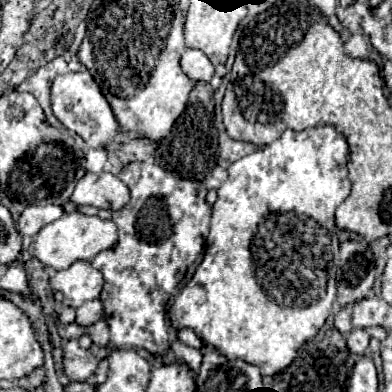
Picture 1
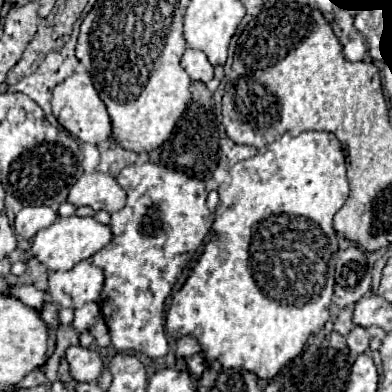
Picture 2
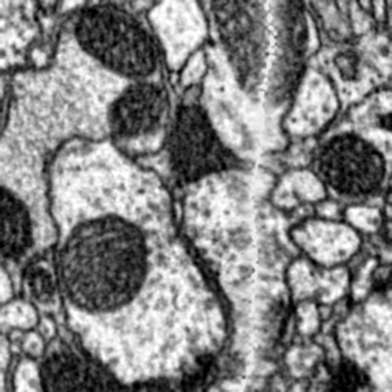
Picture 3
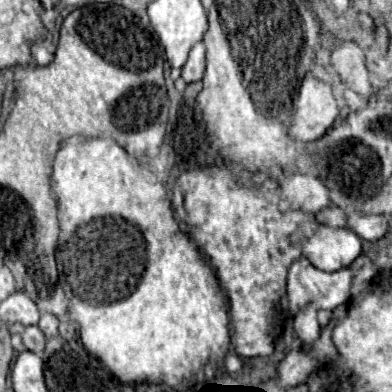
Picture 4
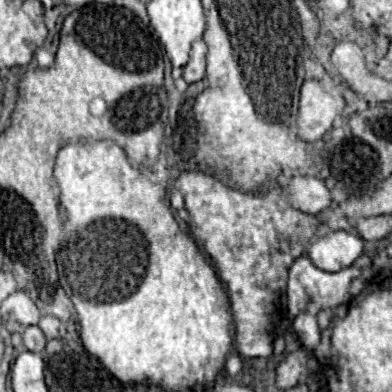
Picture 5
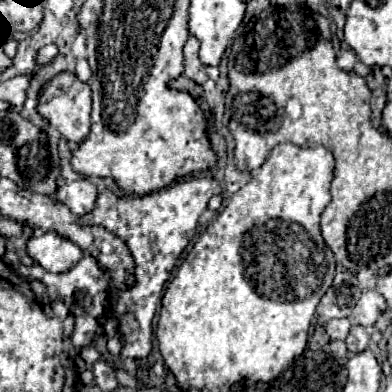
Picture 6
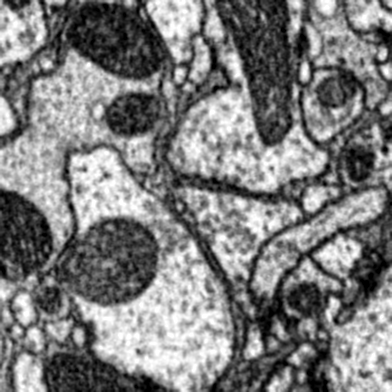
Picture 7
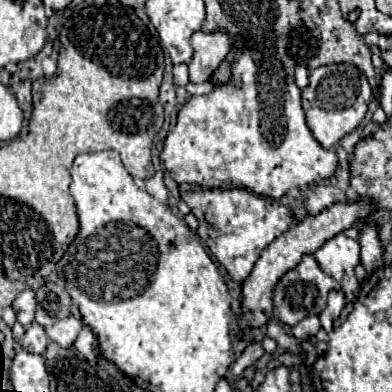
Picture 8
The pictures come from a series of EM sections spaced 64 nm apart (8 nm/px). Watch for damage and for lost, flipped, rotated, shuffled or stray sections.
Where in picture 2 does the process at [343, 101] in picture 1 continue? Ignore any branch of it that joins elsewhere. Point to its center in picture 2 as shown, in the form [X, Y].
[288, 75]

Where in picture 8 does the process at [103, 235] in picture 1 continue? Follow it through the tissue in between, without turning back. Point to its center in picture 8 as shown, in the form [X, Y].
[338, 257]

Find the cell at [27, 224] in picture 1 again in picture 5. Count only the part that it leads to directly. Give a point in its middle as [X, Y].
[375, 229]

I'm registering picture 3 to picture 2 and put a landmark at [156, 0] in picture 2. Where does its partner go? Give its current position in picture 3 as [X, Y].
[235, 4]

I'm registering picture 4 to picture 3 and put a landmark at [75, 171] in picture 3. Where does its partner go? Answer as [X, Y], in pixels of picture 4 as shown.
[75, 167]

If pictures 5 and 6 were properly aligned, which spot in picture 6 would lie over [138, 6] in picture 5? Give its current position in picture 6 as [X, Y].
[253, 6]

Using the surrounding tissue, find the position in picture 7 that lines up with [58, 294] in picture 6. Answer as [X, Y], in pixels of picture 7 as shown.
[333, 294]

